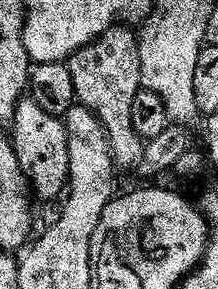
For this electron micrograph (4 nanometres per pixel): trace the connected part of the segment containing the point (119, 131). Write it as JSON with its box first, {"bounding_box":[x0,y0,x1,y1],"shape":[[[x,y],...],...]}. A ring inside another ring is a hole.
{"bounding_box":[68,29,144,168],"shape":[[[115,29],[103,35],[93,47],[69,60],[68,68],[75,83],[77,102],[94,112],[102,121],[110,140],[110,150],[119,168],[130,167],[144,155],[143,140],[138,138],[132,125],[130,106],[143,90],[142,66],[138,52],[138,39],[130,29]]]}

